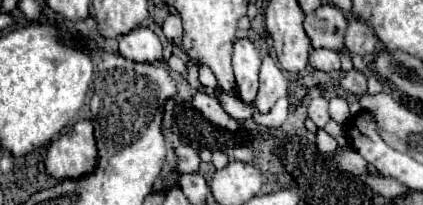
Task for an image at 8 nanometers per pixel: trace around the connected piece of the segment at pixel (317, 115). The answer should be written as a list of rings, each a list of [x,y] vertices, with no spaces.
[[[314,95],[308,101],[308,117],[316,123],[316,127],[324,127],[330,121],[330,111],[328,111],[328,99],[322,95]]]

